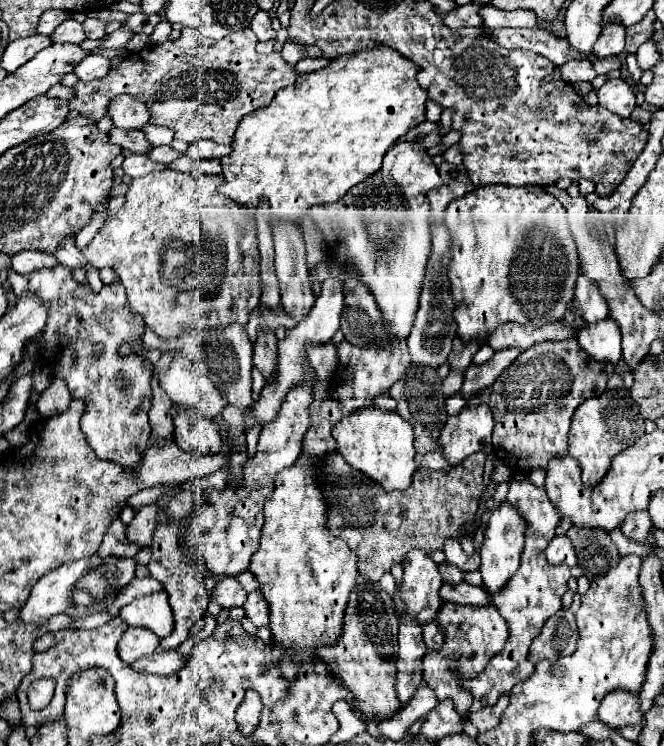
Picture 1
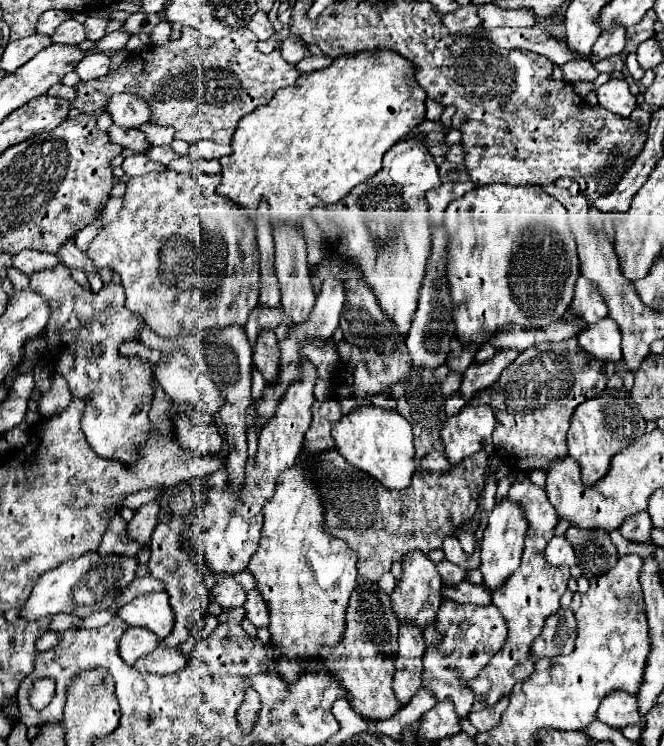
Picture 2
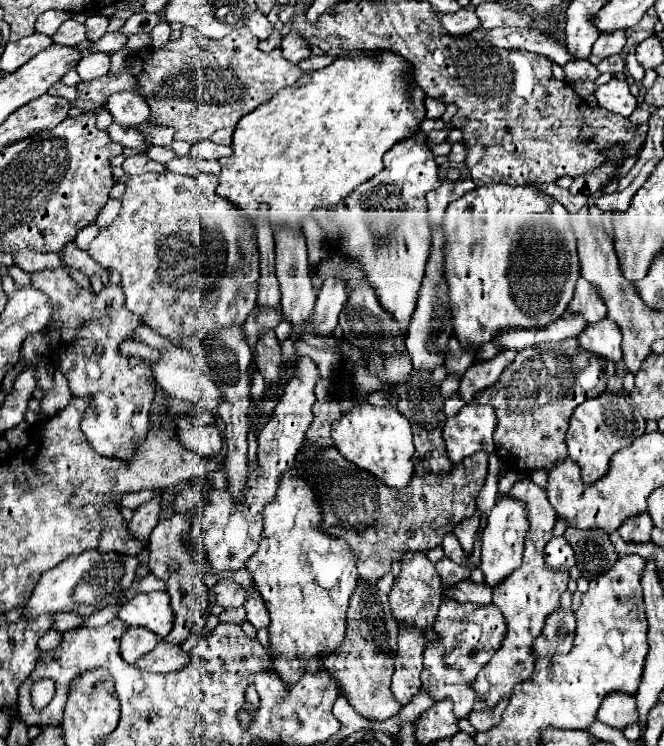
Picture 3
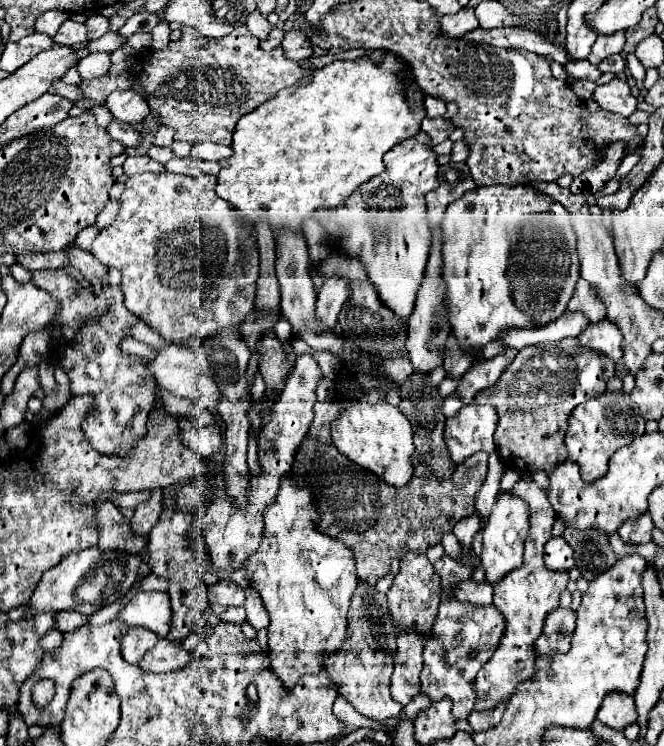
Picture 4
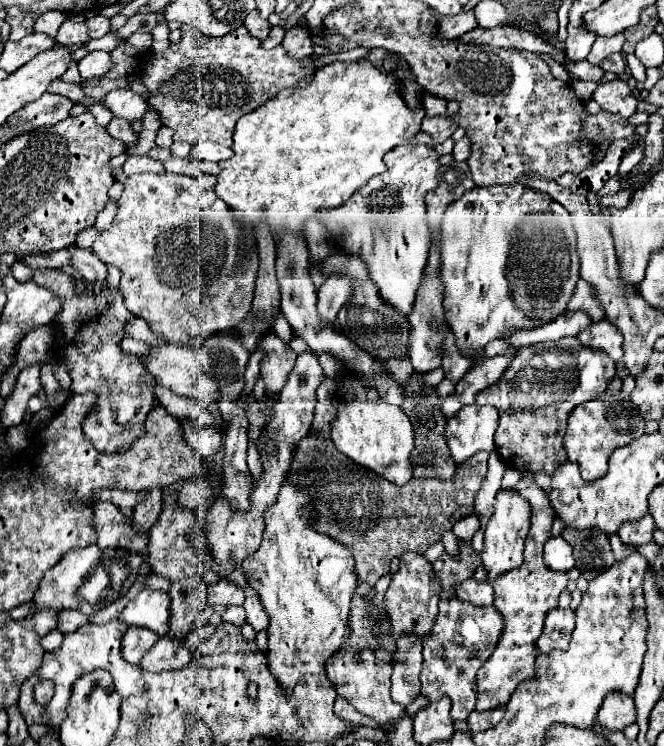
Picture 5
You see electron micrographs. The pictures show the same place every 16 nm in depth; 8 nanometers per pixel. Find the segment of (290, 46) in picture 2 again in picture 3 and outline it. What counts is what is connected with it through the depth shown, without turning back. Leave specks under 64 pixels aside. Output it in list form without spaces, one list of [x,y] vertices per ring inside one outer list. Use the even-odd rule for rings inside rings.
[[[292,32],[282,40],[280,48],[282,48],[282,54],[286,54],[286,58],[290,62],[300,62],[310,56],[308,44],[304,44],[304,40],[300,40],[300,36],[292,36]]]

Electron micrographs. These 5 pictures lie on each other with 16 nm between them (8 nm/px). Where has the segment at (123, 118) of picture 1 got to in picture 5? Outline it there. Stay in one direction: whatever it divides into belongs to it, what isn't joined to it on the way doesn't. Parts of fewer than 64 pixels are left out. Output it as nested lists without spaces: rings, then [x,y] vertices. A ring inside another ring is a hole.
[[[112,90],[104,104],[108,106],[108,110],[116,116],[116,118],[122,118],[126,122],[136,122],[136,120],[142,120],[144,114],[148,112],[148,104],[142,96],[138,96],[136,92],[132,90]]]

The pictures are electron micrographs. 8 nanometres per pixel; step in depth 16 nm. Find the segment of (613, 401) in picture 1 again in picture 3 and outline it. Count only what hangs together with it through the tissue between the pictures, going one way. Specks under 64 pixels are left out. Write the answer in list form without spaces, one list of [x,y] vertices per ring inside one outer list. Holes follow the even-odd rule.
[[[622,392],[622,396],[612,394],[612,398],[590,398],[580,404],[570,418],[566,444],[568,456],[576,460],[582,470],[584,484],[594,484],[596,480],[600,480],[608,472],[610,458],[644,434],[644,424],[646,420],[640,416],[636,404],[632,404],[630,394],[626,392]]]

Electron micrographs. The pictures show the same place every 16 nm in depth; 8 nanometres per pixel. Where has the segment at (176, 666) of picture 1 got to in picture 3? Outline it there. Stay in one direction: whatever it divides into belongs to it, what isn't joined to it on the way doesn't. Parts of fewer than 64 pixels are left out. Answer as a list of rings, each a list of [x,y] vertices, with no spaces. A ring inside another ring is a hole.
[[[160,640],[150,654],[138,660],[138,668],[146,672],[154,672],[154,674],[168,674],[168,672],[182,670],[188,664],[188,660],[190,656],[182,652],[180,646],[170,646]]]

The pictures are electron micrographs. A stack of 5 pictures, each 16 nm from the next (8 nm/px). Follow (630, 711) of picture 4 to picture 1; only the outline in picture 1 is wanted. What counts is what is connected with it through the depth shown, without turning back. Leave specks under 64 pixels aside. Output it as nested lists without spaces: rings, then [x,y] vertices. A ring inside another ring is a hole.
[[[616,690],[604,696],[600,708],[598,708],[598,718],[604,724],[612,726],[628,726],[628,724],[640,724],[642,722],[642,710],[640,710],[640,700],[638,694]]]

